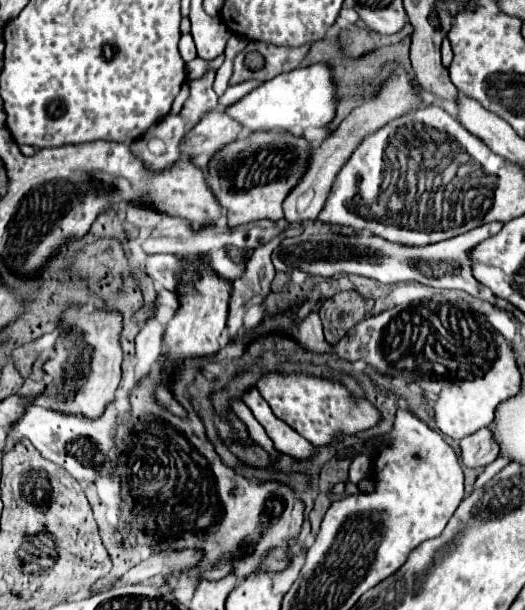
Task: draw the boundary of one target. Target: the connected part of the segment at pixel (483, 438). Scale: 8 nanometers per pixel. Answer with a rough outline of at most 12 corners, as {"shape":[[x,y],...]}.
{"shape":[[490,428],[460,440],[462,462],[484,468],[500,456]]}

